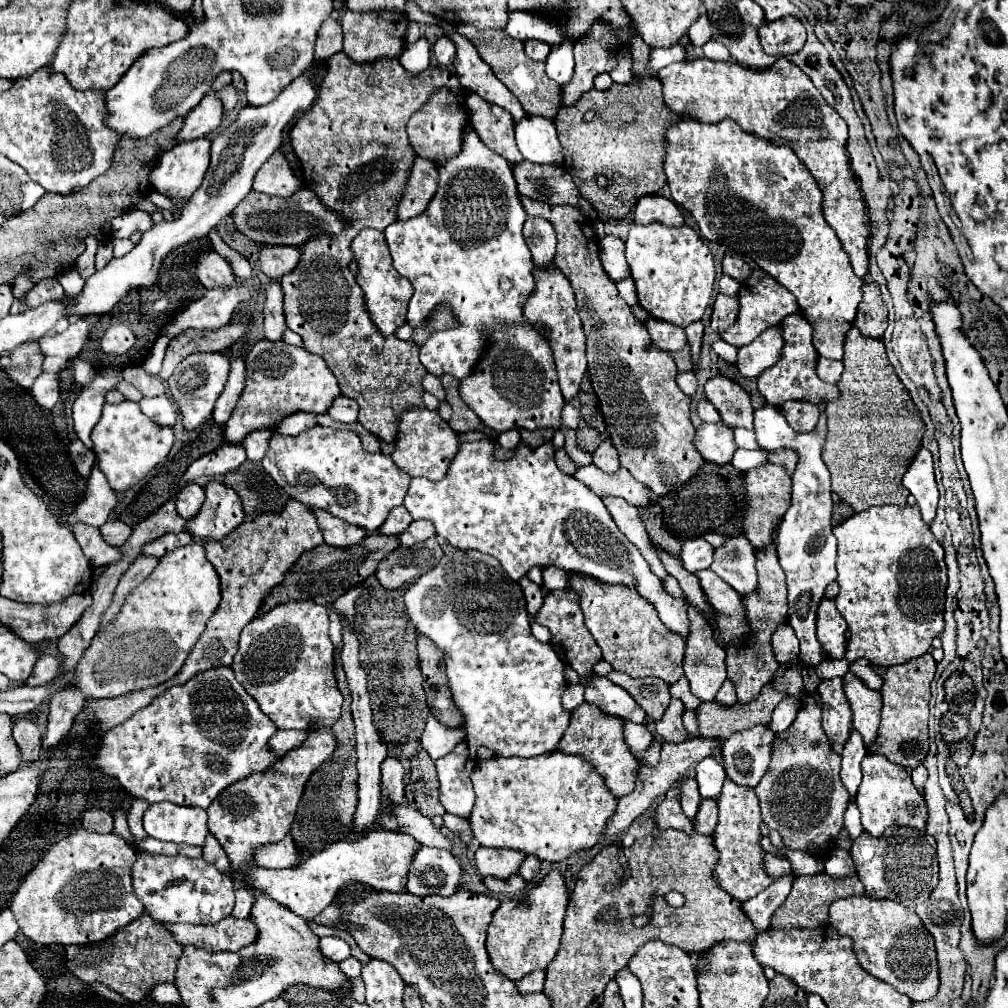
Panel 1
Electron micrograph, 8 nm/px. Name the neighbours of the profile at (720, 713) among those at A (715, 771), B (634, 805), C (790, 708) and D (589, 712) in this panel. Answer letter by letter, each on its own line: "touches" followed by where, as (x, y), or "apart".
A: apart
B: touches (711, 737)
C: touches (775, 708)
D: apart

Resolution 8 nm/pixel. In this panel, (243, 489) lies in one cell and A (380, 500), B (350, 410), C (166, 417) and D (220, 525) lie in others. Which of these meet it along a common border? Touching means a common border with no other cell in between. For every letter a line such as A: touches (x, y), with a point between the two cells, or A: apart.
A: touches (275, 480)
B: apart
C: apart
D: touches (239, 497)

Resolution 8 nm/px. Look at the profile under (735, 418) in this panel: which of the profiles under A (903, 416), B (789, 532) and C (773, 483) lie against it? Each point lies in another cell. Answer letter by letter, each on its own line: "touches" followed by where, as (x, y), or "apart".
A: apart
B: touches (752, 419)
C: apart

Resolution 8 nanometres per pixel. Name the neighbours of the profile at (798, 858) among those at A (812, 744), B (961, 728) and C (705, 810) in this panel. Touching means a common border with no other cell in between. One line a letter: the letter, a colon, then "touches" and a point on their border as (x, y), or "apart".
A: touches (807, 852)
B: apart
C: apart

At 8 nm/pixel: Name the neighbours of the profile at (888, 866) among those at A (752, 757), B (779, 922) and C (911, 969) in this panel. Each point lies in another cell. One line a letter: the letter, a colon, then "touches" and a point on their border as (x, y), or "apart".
A: apart
B: touches (861, 883)
C: touches (890, 899)

